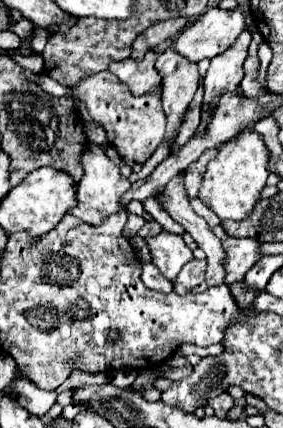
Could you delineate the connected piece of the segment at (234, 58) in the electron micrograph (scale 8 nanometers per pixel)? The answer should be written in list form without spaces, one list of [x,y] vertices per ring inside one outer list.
[[[242,32],[238,36],[238,40],[220,56],[214,56],[210,60],[210,68],[208,74],[204,78],[204,106],[202,106],[202,122],[198,132],[204,132],[204,124],[208,124],[208,116],[212,116],[208,112],[208,106],[212,108],[212,104],[216,104],[216,96],[220,96],[220,92],[226,92],[228,88],[238,88],[242,78],[244,78],[244,58],[248,52],[248,44],[250,44],[250,32]]]

